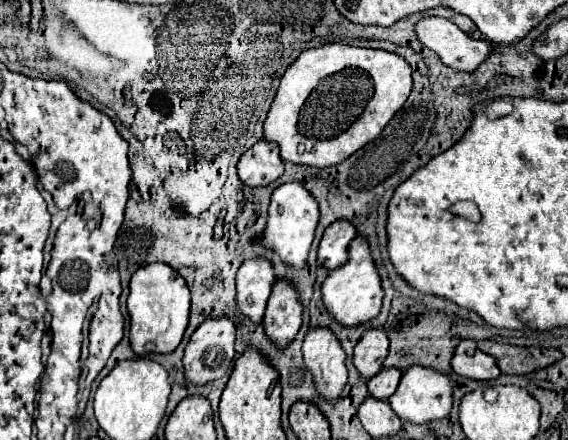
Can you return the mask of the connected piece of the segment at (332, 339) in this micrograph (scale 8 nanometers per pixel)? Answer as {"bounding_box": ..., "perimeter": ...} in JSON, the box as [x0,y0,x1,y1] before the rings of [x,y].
{"bounding_box":[303,328,347,400],"perimeter":[[[309,328],[303,340],[303,356],[319,394],[327,400],[339,398],[347,382],[347,354],[339,338],[329,328]]]}

